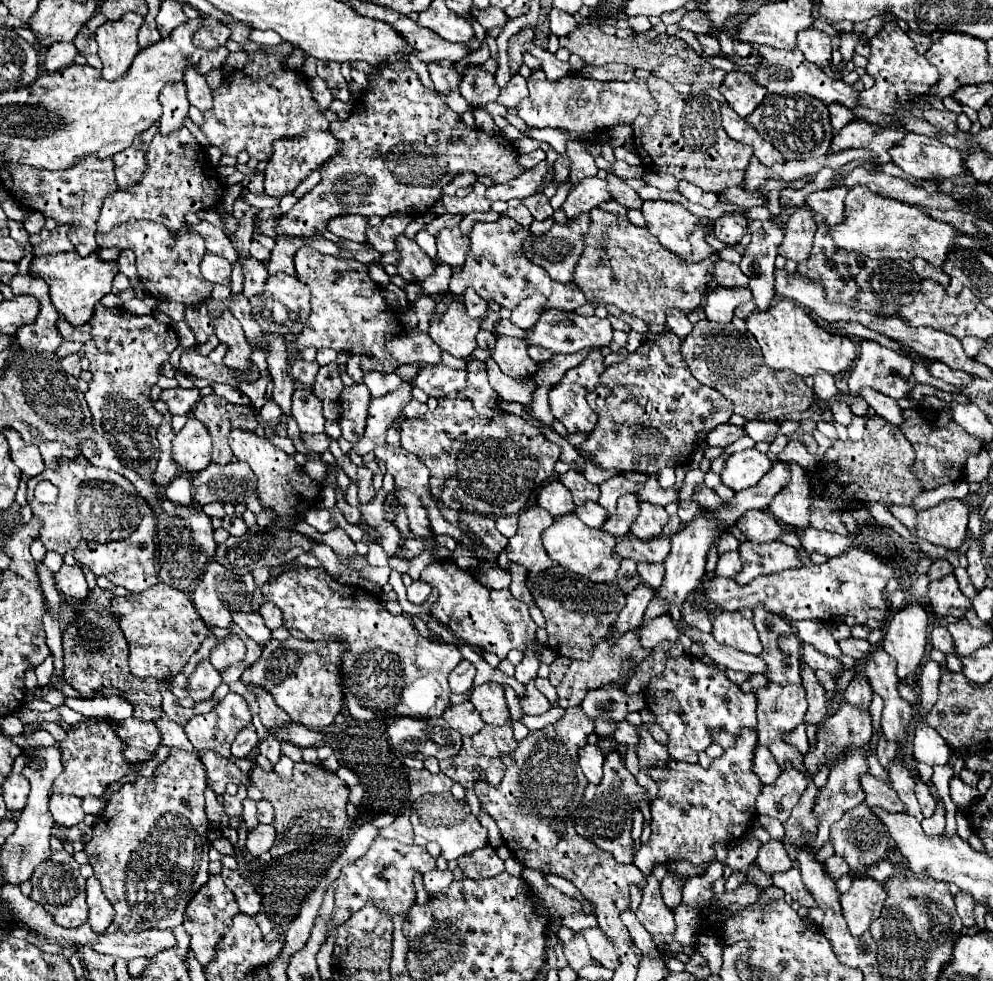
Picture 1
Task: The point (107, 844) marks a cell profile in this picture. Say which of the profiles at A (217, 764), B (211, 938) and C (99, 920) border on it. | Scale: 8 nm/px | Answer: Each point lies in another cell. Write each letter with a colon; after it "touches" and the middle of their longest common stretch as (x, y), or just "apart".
A: touches (204, 768)
B: touches (192, 898)
C: touches (106, 897)

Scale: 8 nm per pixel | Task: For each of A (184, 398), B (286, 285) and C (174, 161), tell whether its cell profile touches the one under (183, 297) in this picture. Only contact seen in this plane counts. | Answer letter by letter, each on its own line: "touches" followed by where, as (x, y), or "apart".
A: apart
B: apart
C: touches (146, 220)

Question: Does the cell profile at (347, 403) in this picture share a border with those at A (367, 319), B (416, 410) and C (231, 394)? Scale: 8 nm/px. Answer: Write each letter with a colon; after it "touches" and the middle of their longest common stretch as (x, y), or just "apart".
A: apart
B: apart
C: apart

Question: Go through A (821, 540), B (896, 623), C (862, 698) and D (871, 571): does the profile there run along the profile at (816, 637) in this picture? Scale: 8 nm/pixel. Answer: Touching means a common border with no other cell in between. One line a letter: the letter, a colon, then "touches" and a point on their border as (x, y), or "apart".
A: apart
B: apart
C: apart
D: touches (812, 619)

